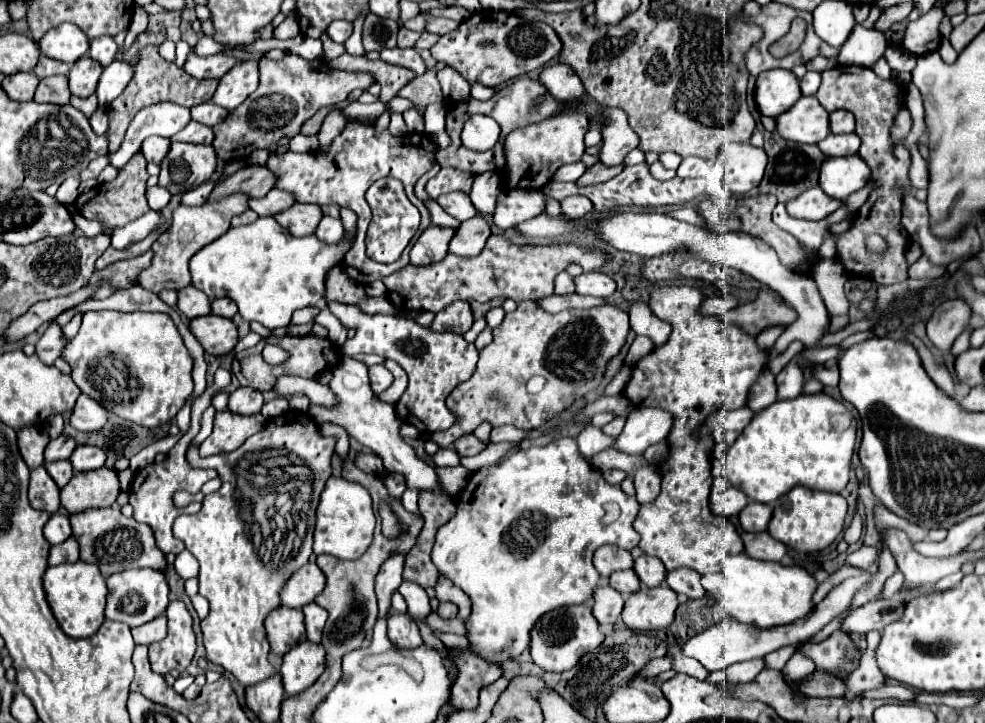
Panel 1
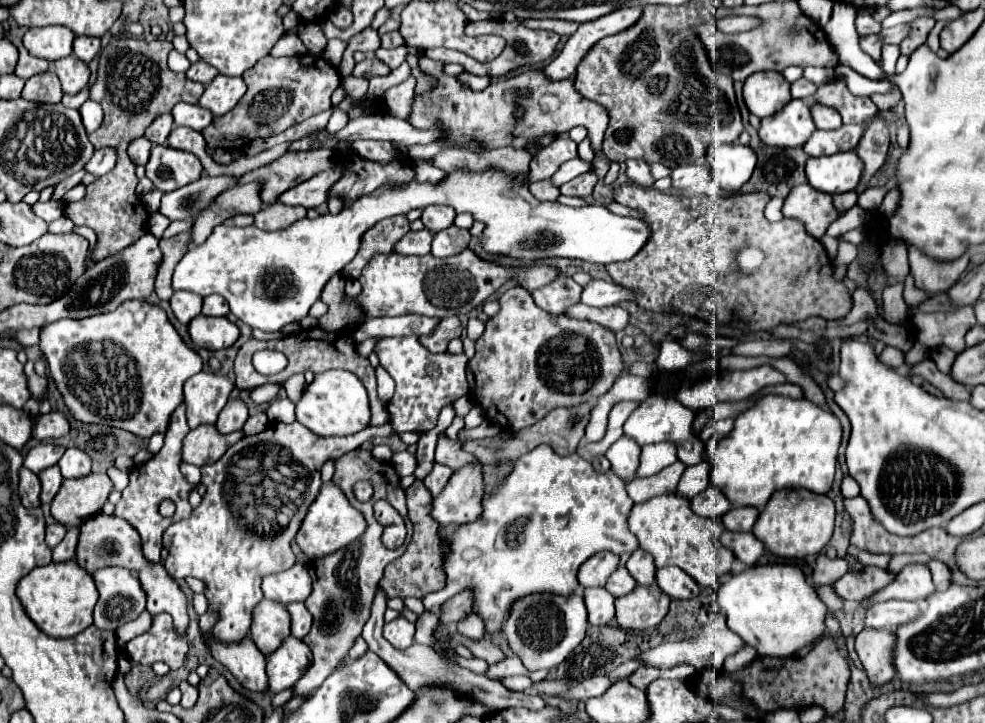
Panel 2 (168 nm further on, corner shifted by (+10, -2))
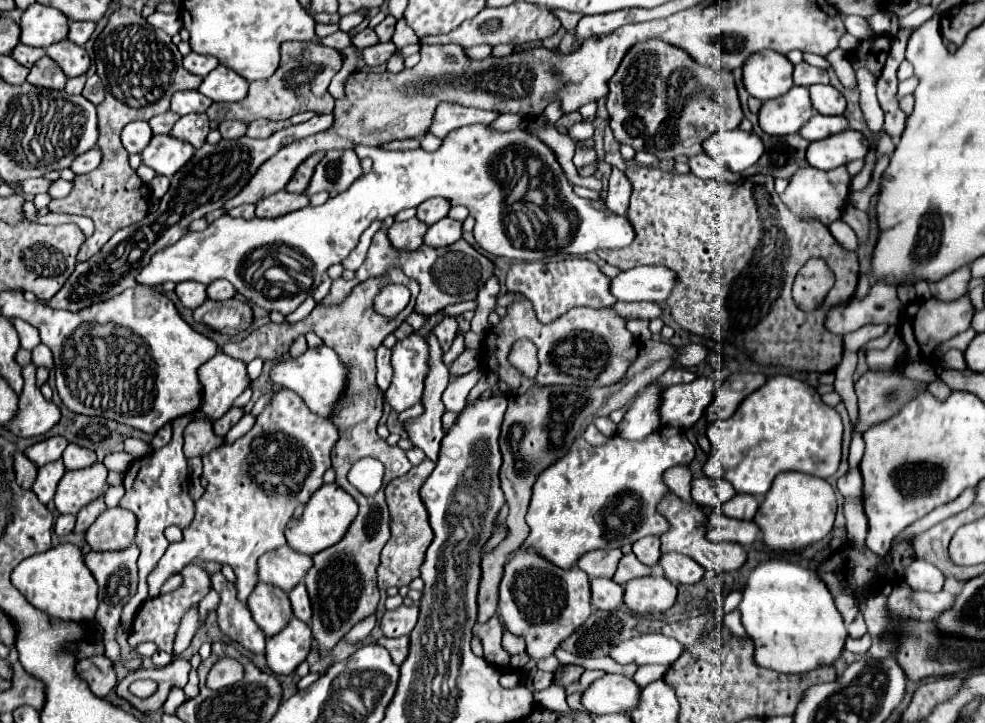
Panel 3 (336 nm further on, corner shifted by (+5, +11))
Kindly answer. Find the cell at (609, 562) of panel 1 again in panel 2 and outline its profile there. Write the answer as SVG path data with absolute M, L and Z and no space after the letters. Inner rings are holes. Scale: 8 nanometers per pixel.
M598 553L590 557L582 567L578 569L578 581L582 587L604 587L608 577L618 567L618 555L614 553Z

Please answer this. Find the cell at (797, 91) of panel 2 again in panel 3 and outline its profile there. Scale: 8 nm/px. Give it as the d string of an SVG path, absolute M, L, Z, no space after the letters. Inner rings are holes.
M801 62L795 66L793 80L797 86L813 86L813 84L829 84L829 76L825 70L809 66L807 62Z

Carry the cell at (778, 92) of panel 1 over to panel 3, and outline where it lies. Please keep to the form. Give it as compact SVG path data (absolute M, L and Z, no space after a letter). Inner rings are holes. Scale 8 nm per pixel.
M777 52L749 56L743 66L743 84L747 92L761 102L779 98L793 86L793 64Z

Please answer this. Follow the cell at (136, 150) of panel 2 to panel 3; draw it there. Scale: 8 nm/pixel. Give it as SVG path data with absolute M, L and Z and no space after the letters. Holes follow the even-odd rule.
M129 122L121 132L121 142L129 154L139 154L151 140L153 132L147 122Z

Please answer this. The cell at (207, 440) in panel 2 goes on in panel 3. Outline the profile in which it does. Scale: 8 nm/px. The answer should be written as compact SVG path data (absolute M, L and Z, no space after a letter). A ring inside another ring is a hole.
M193 420L185 428L185 456L205 456L213 450L217 450L225 442L223 436L217 436L213 432L211 420Z

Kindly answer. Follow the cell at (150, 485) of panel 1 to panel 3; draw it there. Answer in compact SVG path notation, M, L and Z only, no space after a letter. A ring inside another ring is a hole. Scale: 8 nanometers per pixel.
M195 412L173 420L173 438L171 438L171 442L167 446L163 446L161 450L153 452L151 456L137 458L125 474L125 482L123 482L125 496L121 498L119 506L131 510L137 516L135 544L141 550L139 562L137 562L139 564L139 590L123 607L120 619L121 625L126 626L129 630L133 624L135 614L147 600L147 576L157 566L157 562L161 560L161 556L165 554L165 550L169 546L163 530L171 524L175 524L179 528L185 528L193 520L195 502L189 496L189 470L187 470L187 458L183 454L183 430L193 420L193 416L195 416Z

